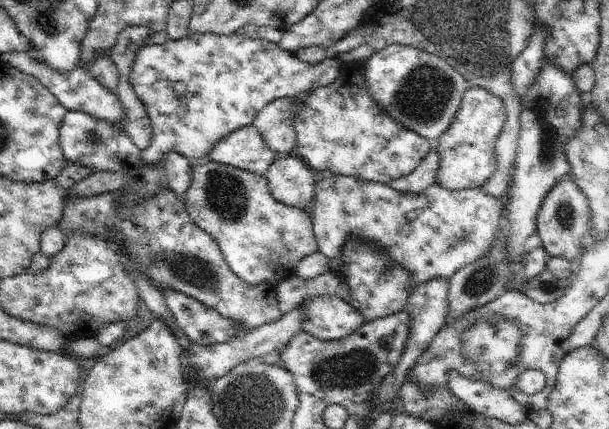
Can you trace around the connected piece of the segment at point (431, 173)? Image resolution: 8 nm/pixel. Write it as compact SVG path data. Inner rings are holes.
M434 143L427 156L411 174L395 179L388 185L403 194L419 194L423 192L428 186L435 183L437 169L439 168L439 159L440 156L436 150L436 143Z

